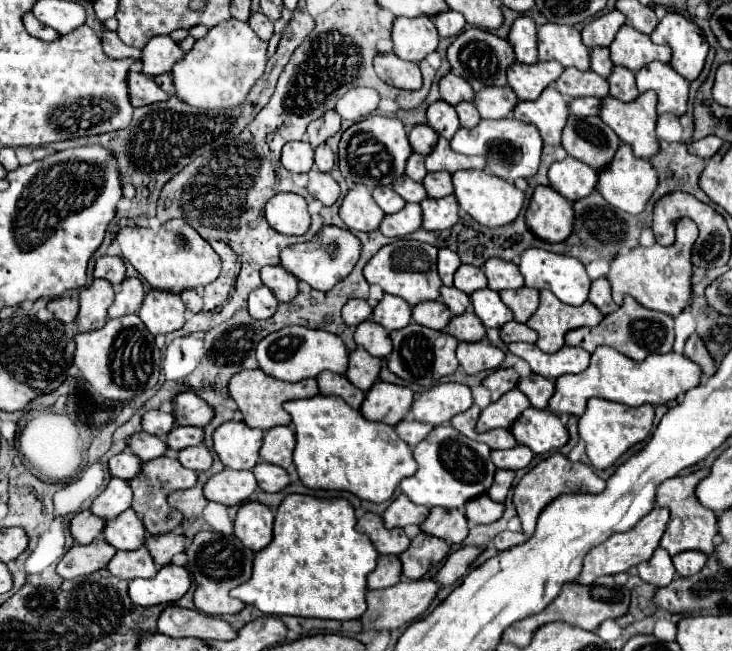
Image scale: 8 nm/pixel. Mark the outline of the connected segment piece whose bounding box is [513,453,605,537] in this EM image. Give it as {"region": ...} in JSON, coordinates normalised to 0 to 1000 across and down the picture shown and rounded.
{"region":[[[755,696],[753,702],[747,702],[739,711],[734,711],[725,724],[720,724],[712,733],[712,739],[706,742],[706,748],[704,748],[701,776],[706,779],[706,791],[712,797],[714,819],[720,825],[728,822],[736,788],[745,782],[747,773],[753,773],[766,757],[818,757],[818,754],[824,754],[824,745],[827,745],[827,739],[818,736],[810,727],[810,720],[802,717],[799,711],[794,711],[794,708],[777,708],[769,696]]]}

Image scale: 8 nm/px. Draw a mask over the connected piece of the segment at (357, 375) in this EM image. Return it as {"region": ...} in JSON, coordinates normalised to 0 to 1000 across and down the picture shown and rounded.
{"region":[[[488,533],[485,539],[477,539],[477,564],[471,579],[490,598],[501,601],[518,579],[520,555],[510,545],[504,545],[499,536]]]}

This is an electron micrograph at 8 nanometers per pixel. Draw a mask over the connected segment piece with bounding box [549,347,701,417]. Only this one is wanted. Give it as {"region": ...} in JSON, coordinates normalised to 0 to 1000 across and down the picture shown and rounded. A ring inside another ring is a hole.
{"region":[[[816,533],[807,545],[805,564],[791,576],[769,576],[758,585],[758,604],[750,613],[750,628],[758,637],[794,637],[799,631],[799,619],[805,610],[821,610],[829,616],[854,619],[862,625],[873,625],[878,619],[911,619],[922,613],[928,604],[936,604],[952,594],[958,585],[955,564],[939,551],[936,545],[911,542],[911,545],[889,545],[878,555],[865,555],[857,545],[840,539],[837,533]]]}

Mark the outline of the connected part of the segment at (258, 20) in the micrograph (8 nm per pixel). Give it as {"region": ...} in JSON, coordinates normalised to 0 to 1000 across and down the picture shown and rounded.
{"region":[[[357,17],[343,20],[340,38],[343,38],[343,45],[346,45],[357,60],[370,60],[370,54],[373,54],[373,35],[370,35]]]}

